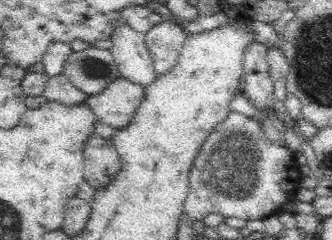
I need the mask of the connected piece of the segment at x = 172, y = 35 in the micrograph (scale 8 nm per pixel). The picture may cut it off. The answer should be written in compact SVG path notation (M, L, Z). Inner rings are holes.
M166 21L153 25L145 42L157 74L167 74L176 64L188 35L175 23Z

